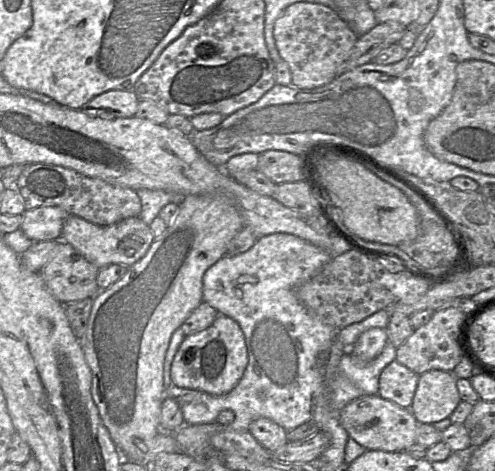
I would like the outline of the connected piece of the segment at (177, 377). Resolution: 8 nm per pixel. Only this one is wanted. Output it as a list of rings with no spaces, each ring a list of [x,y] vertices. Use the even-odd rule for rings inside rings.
[[[219,314],[208,328],[184,338],[173,359],[170,375],[178,387],[222,395],[237,385],[247,364],[248,350],[240,325],[231,317]]]

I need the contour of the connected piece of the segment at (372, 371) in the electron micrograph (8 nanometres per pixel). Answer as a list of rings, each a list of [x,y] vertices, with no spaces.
[[[388,340],[383,351],[371,361],[363,361],[349,349],[340,361],[340,370],[364,393],[376,395],[379,391],[379,378],[383,369],[396,360],[396,347]]]

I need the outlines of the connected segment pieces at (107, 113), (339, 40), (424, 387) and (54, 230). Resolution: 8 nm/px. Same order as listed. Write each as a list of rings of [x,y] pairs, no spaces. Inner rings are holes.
[[[109,90],[92,98],[81,109],[89,116],[112,120],[135,116],[139,101],[133,90]]]
[[[296,2],[288,6],[277,18],[273,35],[279,55],[287,62],[291,71],[291,85],[304,90],[321,87],[333,81],[337,77],[338,68],[349,57],[359,38],[332,8],[314,2]]]
[[[429,370],[419,376],[410,411],[419,423],[434,424],[449,416],[461,399],[453,372]]]
[[[42,206],[25,210],[20,230],[33,242],[61,240],[69,213],[57,206]]]

